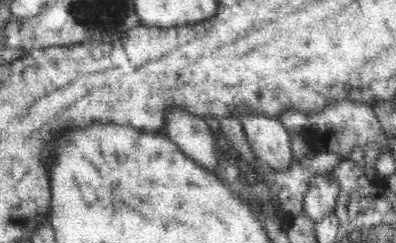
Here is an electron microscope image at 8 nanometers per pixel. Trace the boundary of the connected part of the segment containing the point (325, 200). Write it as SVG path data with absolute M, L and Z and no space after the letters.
M318 174L310 180L304 195L303 212L314 222L322 220L335 209L340 185L329 174Z

